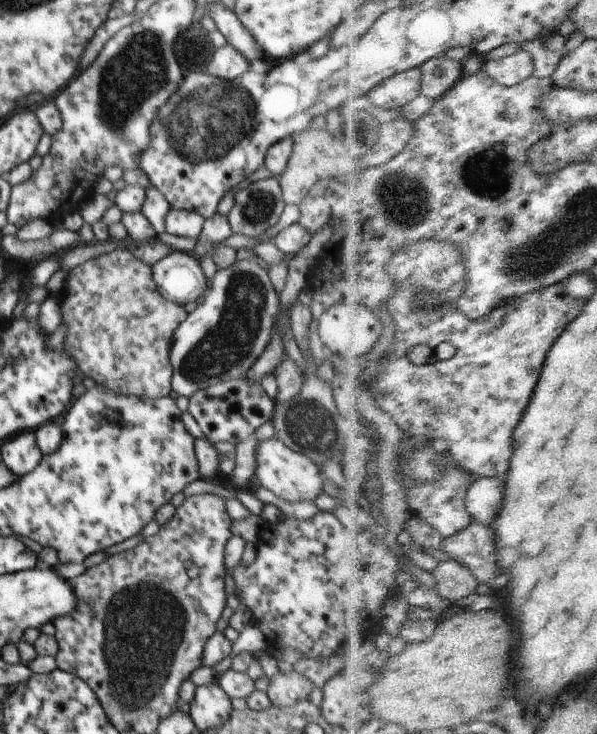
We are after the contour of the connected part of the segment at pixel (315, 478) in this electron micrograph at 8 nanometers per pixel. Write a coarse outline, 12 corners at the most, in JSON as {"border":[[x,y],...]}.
{"border":[[276,436],[258,442],[254,476],[288,502],[332,500],[308,456]]}

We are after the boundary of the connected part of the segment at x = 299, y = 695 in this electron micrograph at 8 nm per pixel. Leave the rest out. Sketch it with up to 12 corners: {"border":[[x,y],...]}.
{"border":[[295,670],[270,679],[272,705],[308,701],[314,684]]}

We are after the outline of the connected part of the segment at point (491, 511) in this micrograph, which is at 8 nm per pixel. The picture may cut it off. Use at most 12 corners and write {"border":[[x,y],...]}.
{"border":[[482,477],[469,490],[470,516],[491,526],[502,512],[506,482]]}

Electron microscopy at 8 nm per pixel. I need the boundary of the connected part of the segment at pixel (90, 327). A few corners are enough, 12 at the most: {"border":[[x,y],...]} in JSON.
{"border":[[128,248],[70,269],[64,354],[121,395],[172,392],[188,313]]}

